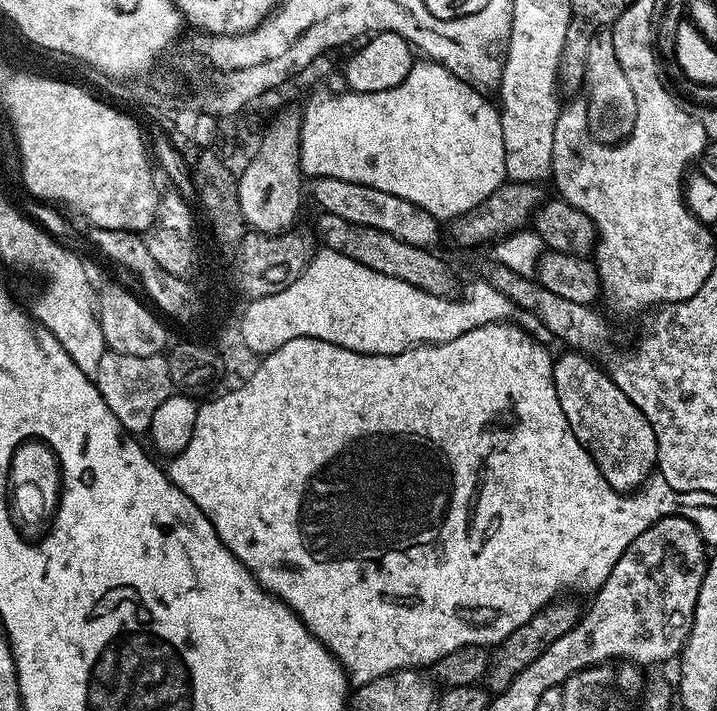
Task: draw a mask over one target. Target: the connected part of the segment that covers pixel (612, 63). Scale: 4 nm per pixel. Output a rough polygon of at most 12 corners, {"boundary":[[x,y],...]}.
{"boundary":[[611,29],[590,42],[583,89],[592,136],[627,139],[633,86]]}

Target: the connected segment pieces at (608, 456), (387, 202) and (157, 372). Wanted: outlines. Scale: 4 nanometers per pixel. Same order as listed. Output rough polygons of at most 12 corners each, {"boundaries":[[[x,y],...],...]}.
{"boundaries":[[[595,359],[552,381],[574,438],[614,490],[649,483],[654,426]],[[317,176],[317,209],[394,234],[419,248],[436,246],[441,221],[422,206]],[[105,350],[94,383],[129,434],[174,392],[163,355]]]}

